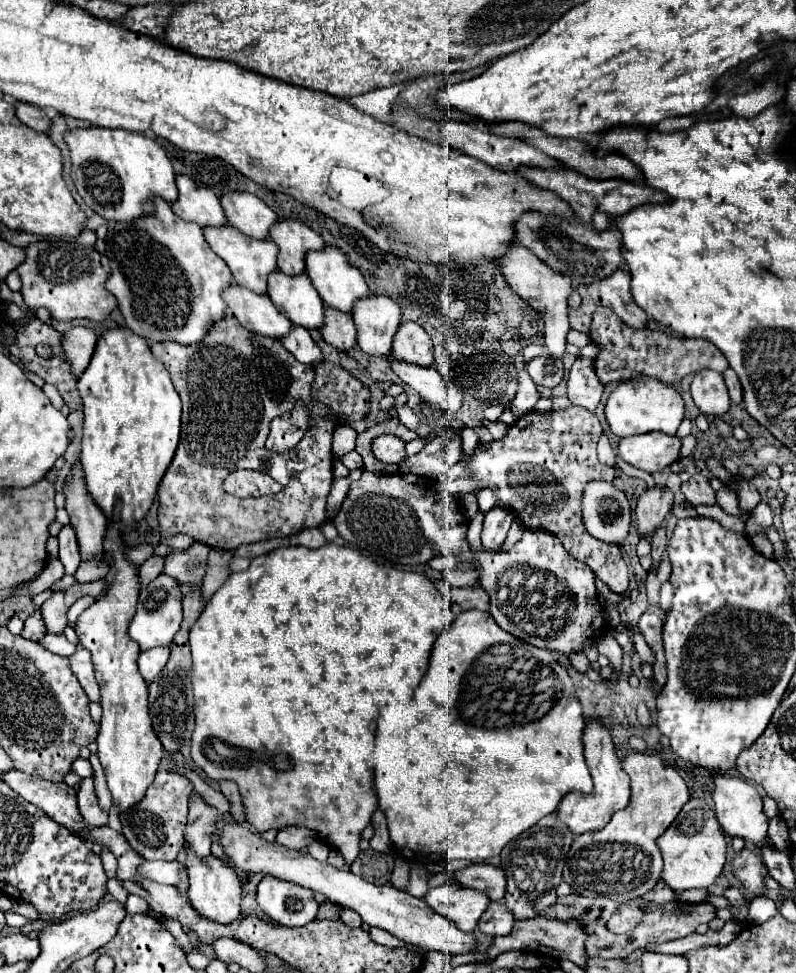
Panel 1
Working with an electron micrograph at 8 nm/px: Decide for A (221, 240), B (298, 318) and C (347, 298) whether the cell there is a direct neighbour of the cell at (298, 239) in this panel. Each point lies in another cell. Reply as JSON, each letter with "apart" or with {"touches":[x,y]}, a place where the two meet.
{"A":{"touches":[278,251]},"B":{"touches":[290,275]},"C":{"touches":[307,256]}}

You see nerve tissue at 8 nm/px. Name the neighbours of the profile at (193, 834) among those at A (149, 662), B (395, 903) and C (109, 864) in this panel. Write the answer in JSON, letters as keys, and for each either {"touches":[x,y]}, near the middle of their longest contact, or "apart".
{"A":"apart","B":{"touches":[214,830]},"C":"apart"}

